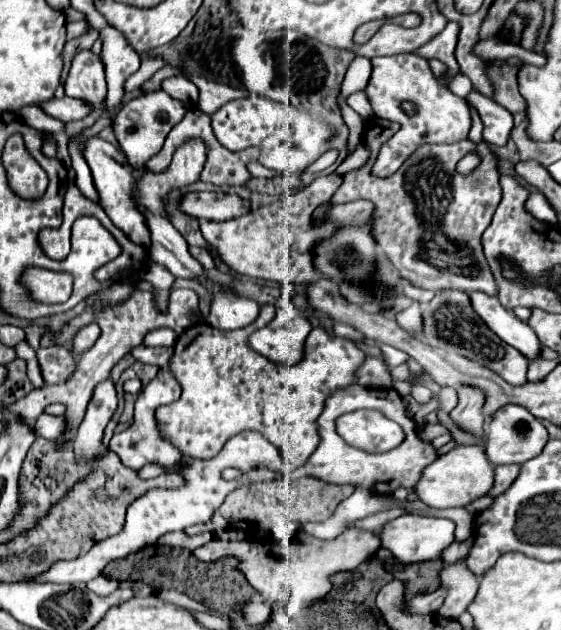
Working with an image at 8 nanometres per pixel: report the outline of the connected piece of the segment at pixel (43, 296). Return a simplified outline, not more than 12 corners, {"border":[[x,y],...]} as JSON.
{"border":[[26,267],[22,285],[32,301],[68,301],[72,277]]}

